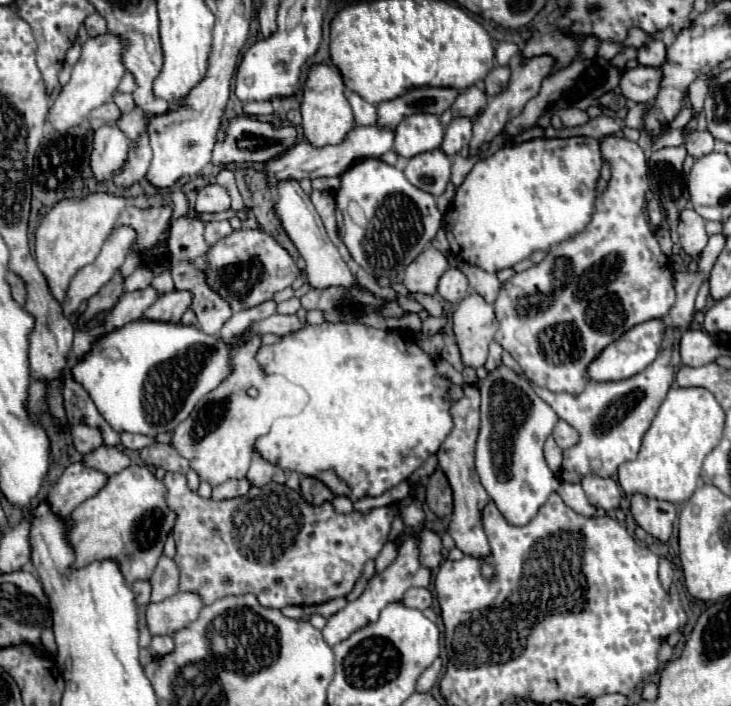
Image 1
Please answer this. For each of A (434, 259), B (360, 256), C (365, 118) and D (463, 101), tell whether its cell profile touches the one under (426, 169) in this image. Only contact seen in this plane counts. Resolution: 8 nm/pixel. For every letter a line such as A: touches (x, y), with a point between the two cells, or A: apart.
A: apart
B: touches (416, 186)
C: apart
D: apart

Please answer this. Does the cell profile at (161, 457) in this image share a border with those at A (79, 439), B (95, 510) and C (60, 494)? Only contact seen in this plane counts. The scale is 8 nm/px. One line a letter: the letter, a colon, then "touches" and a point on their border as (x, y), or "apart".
A: apart
B: touches (147, 464)
C: apart

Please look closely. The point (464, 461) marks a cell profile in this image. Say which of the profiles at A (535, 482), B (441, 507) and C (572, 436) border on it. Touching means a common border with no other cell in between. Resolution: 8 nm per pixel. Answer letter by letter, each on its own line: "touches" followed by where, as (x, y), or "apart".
A: touches (475, 446)
B: touches (451, 490)
C: apart

